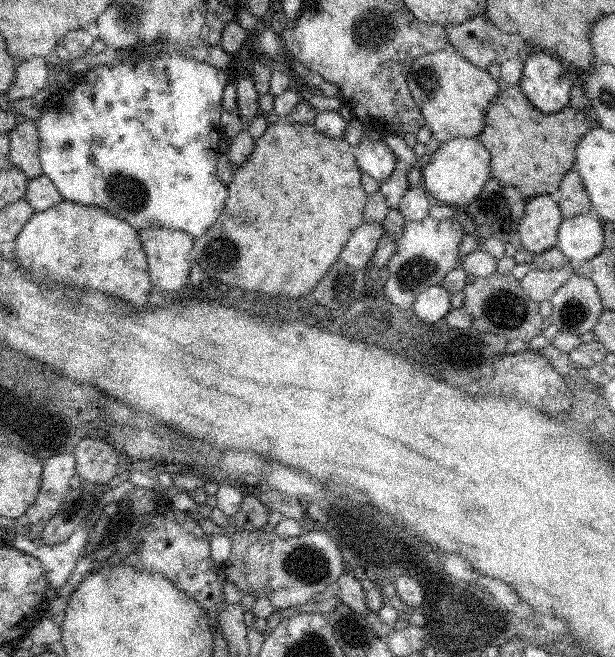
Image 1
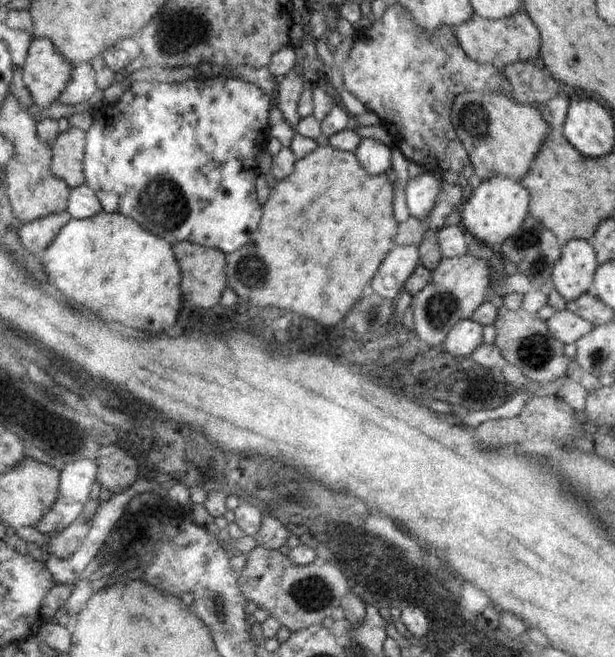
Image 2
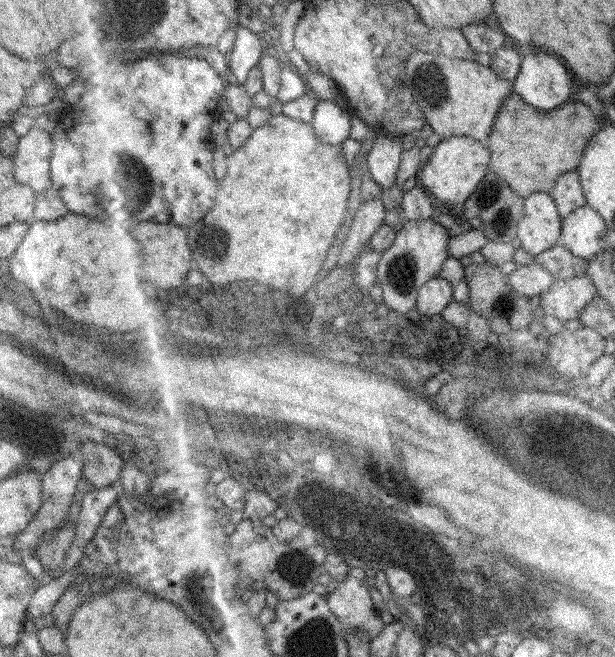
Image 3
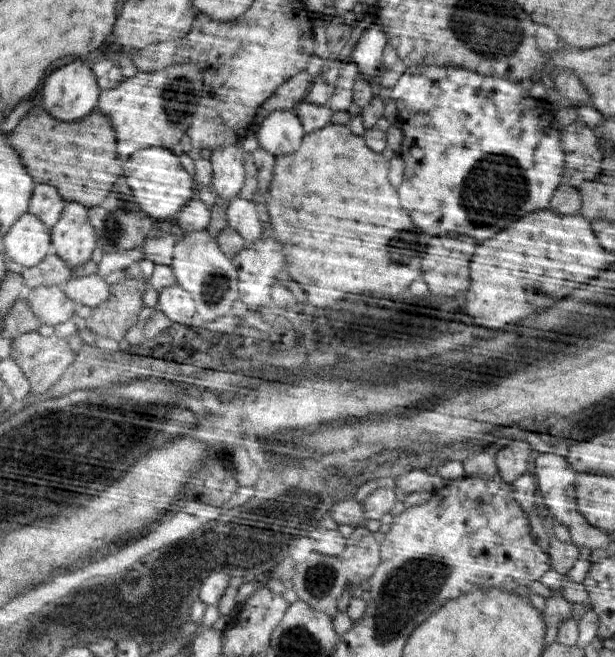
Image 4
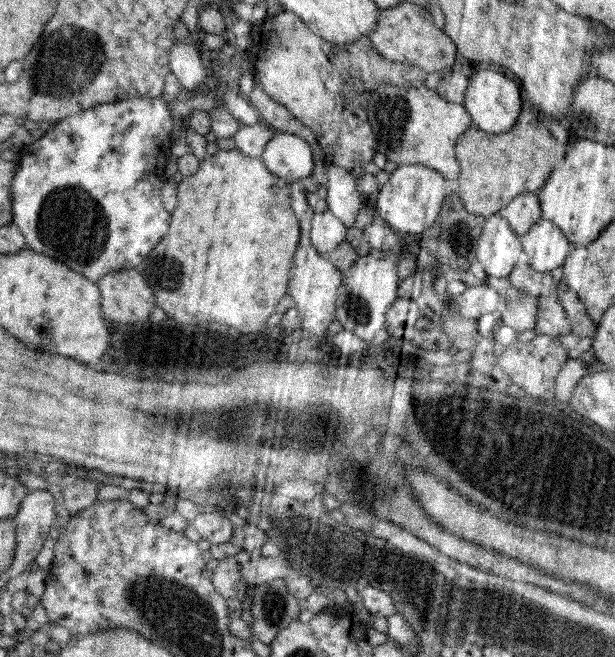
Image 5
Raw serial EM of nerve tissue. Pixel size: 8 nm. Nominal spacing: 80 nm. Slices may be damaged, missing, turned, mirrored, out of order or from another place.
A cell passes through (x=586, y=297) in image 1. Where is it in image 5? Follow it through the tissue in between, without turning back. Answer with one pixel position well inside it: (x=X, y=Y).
(x=521, y=314)

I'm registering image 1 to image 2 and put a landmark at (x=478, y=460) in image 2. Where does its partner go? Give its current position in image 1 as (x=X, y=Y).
(x=457, y=425)

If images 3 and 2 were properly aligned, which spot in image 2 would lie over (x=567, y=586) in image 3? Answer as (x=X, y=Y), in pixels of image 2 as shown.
(x=577, y=637)

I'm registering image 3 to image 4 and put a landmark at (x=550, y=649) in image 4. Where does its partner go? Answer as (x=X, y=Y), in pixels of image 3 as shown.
(x=66, y=656)

